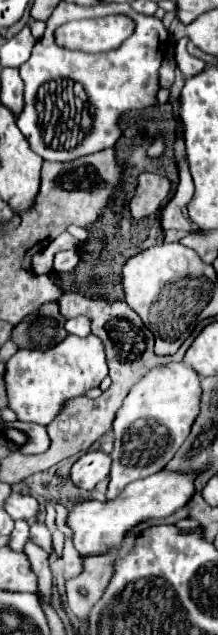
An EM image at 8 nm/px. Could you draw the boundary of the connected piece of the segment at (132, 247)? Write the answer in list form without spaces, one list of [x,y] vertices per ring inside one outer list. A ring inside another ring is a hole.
[[[104,211],[100,213],[100,221],[108,221],[108,227],[96,227],[96,223],[92,227],[88,227],[90,233],[90,241],[84,243],[78,253],[80,253],[80,263],[74,271],[70,273],[52,273],[56,285],[62,287],[62,291],[78,291],[84,293],[86,297],[100,297],[100,299],[108,299],[108,301],[122,301],[124,299],[124,291],[122,291],[122,283],[120,283],[120,271],[124,267],[124,263],[136,255],[138,251],[150,247],[150,245],[158,245],[162,243],[162,229],[160,225],[154,225],[154,221],[134,221],[130,217],[118,219],[114,215],[114,211]],[[104,235],[104,239],[102,239]],[[100,243],[100,245],[98,245]],[[98,249],[98,251],[96,251]],[[98,273],[102,279],[96,287],[90,287],[90,275]]]

